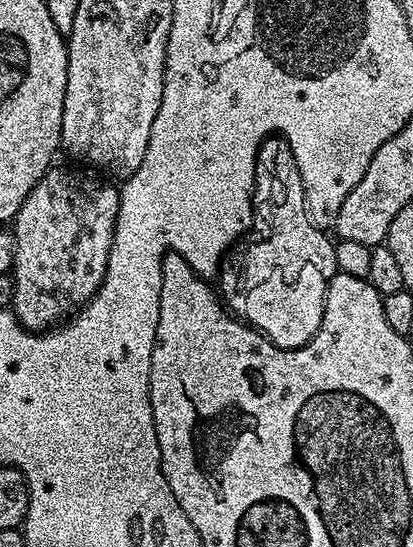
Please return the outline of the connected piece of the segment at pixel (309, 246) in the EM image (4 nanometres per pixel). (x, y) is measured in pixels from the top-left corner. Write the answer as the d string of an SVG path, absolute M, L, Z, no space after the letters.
M273 135L260 144L253 171L253 224L238 241L237 252L243 260L274 260L286 253L301 252L317 264L326 280L337 274L335 242L324 229L317 228L309 216L302 172L295 162L290 144L280 135Z

